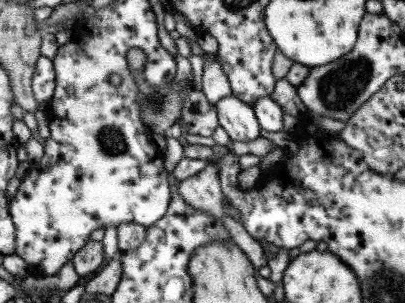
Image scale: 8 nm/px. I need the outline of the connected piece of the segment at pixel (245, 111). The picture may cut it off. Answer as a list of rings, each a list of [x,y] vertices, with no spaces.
[[[233,94],[220,99],[216,104],[217,119],[229,138],[236,141],[253,141],[260,137],[260,127],[251,104],[240,101]]]

